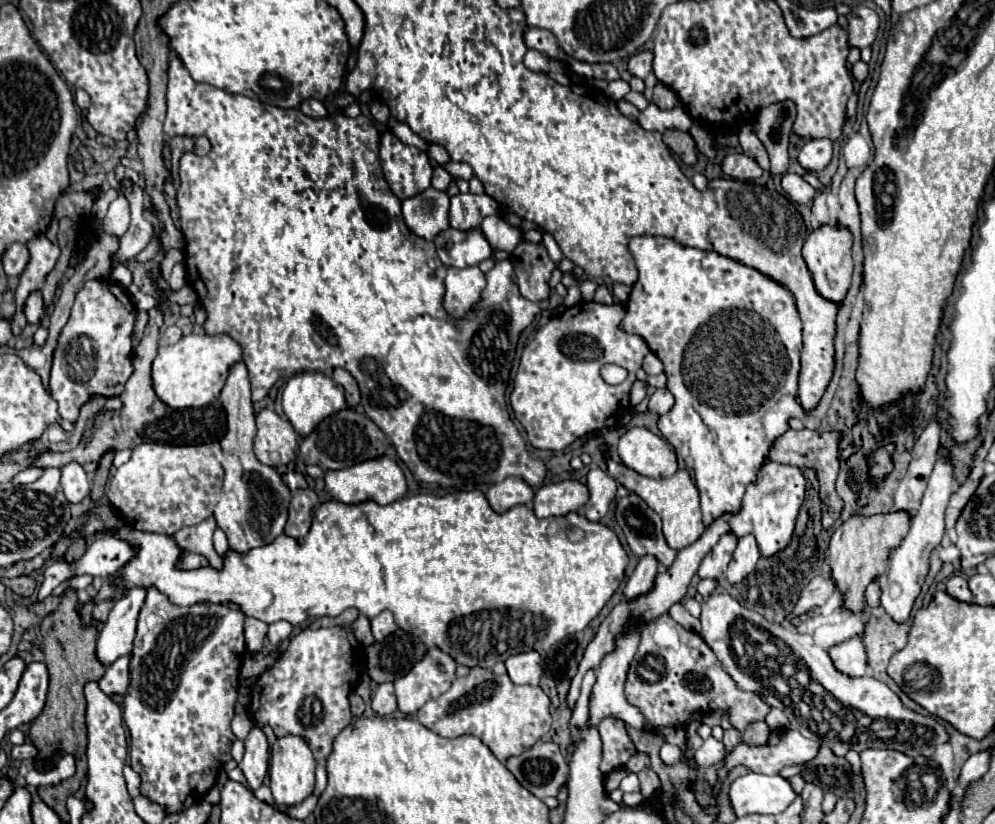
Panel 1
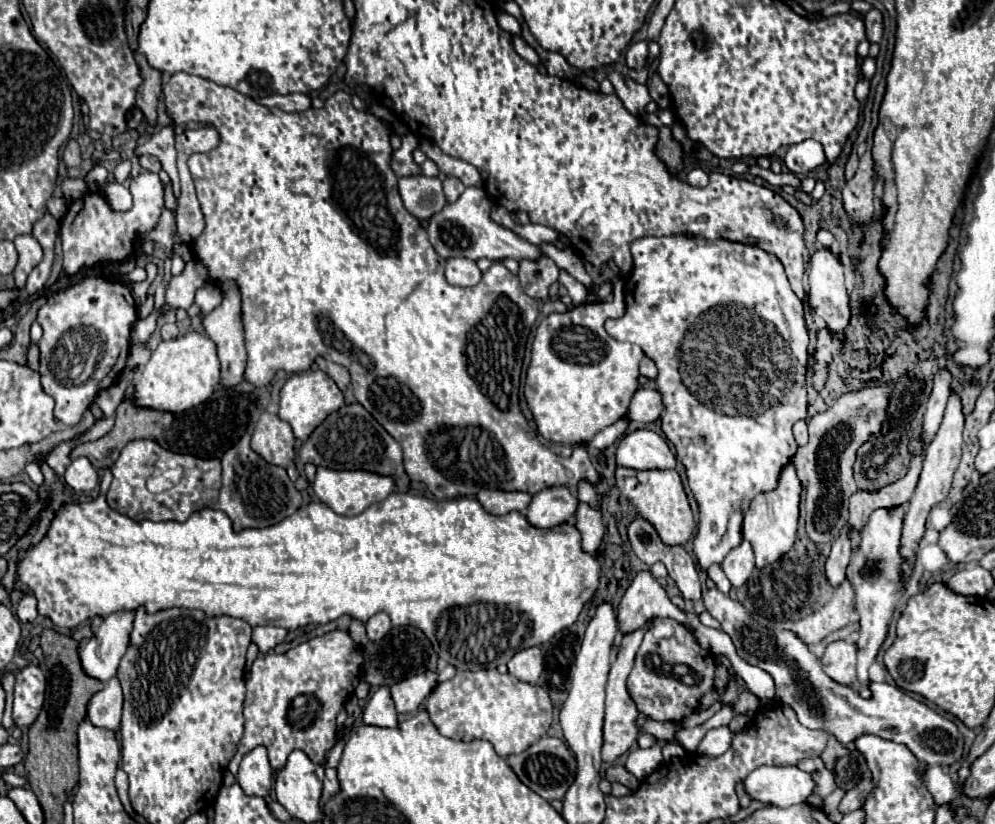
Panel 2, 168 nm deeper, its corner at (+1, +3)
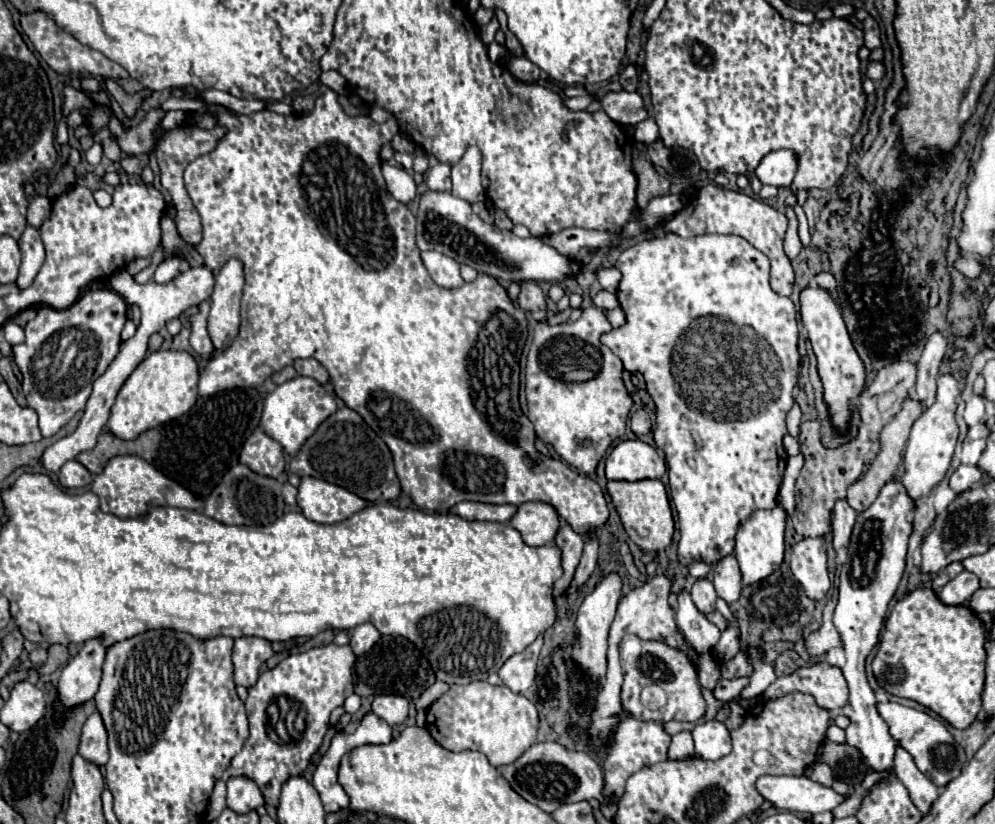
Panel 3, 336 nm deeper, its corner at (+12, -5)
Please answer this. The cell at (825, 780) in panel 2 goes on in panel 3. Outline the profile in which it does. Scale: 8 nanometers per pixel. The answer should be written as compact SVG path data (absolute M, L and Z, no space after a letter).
M816 762L812 766L812 776L810 778L816 780L816 782L820 782L820 784L824 784L824 786L832 786L832 780L834 780L832 768L826 762Z

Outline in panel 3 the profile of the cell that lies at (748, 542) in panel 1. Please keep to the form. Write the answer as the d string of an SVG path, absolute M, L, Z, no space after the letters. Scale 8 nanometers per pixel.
M726 556L714 566L712 582L714 582L716 592L722 600L736 602L740 598L742 574L740 574L740 568L738 568L738 562L734 556Z

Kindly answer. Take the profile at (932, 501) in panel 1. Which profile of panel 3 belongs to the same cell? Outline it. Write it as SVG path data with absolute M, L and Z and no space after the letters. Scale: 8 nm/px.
M940 374L934 404L926 408L912 424L912 432L904 448L904 486L908 488L908 492L912 492L912 496L916 496L916 500L926 496L950 468L950 460L958 440L958 426L954 422L958 396L960 390L956 378L952 374Z

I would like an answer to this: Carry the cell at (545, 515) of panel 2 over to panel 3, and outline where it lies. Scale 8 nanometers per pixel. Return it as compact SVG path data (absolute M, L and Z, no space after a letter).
M524 502L510 518L510 526L522 534L528 546L546 546L558 532L560 516L550 504Z

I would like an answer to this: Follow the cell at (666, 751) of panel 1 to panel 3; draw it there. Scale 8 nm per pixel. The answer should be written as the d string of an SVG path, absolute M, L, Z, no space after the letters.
M678 732L678 734L674 734L668 756L670 756L670 760L684 760L688 756L694 756L692 732Z

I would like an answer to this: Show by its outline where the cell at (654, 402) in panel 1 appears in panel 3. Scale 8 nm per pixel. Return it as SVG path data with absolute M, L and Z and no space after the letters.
M640 408L640 410L636 410L636 412L632 414L632 418L630 418L630 428L632 428L632 432L634 432L636 436L648 434L648 432L650 432L650 426L652 426L652 422L650 422L650 416L648 416L648 412L646 412L644 408Z

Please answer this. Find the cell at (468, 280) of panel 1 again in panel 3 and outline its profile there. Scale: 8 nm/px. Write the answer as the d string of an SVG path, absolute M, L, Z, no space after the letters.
M426 250L420 254L430 278L442 288L458 288L464 284L460 276L460 266L450 256L444 256L436 250Z

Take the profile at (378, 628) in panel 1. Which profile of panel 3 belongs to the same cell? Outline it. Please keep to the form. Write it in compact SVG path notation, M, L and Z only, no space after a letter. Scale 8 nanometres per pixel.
M360 624L354 628L354 634L350 638L350 646L356 656L366 654L376 642L380 640L380 632L372 624Z

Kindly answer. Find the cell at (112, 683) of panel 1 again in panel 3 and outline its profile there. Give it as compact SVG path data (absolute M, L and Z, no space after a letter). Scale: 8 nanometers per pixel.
M94 712L86 720L86 724L82 728L78 754L84 760L88 760L88 762L92 762L96 766L104 766L108 762L108 744L106 744L106 740L108 740L106 738L106 728L104 728L104 724L100 720L100 714Z

